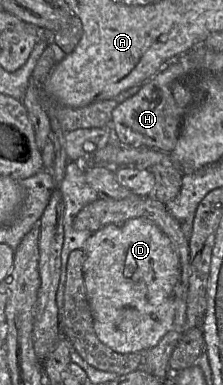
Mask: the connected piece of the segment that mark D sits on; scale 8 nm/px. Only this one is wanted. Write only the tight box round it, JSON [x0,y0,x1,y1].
[82,217,179,354]

